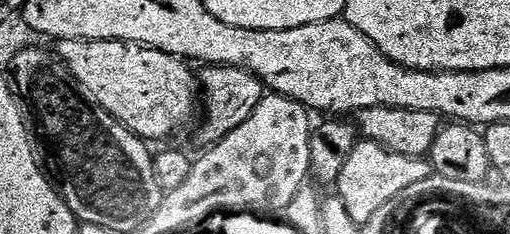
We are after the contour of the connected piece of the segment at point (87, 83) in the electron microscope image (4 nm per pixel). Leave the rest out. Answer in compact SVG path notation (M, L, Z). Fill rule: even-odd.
M73 39L72 41L58 42L57 48L59 48L59 50L57 50L59 60L66 65L67 69L71 72L71 76L77 79L77 83L85 90L87 95L94 99L95 104L100 105L109 116L116 117L130 133L136 133L138 137L143 138L143 140L148 143L154 143L154 141L161 140L162 137L169 136L170 133L177 132L194 113L196 116L197 94L200 92L201 86L197 80L196 70L191 70L194 68L181 57L174 57L165 51L151 49L148 45L134 45L131 41L86 41L85 39Z

